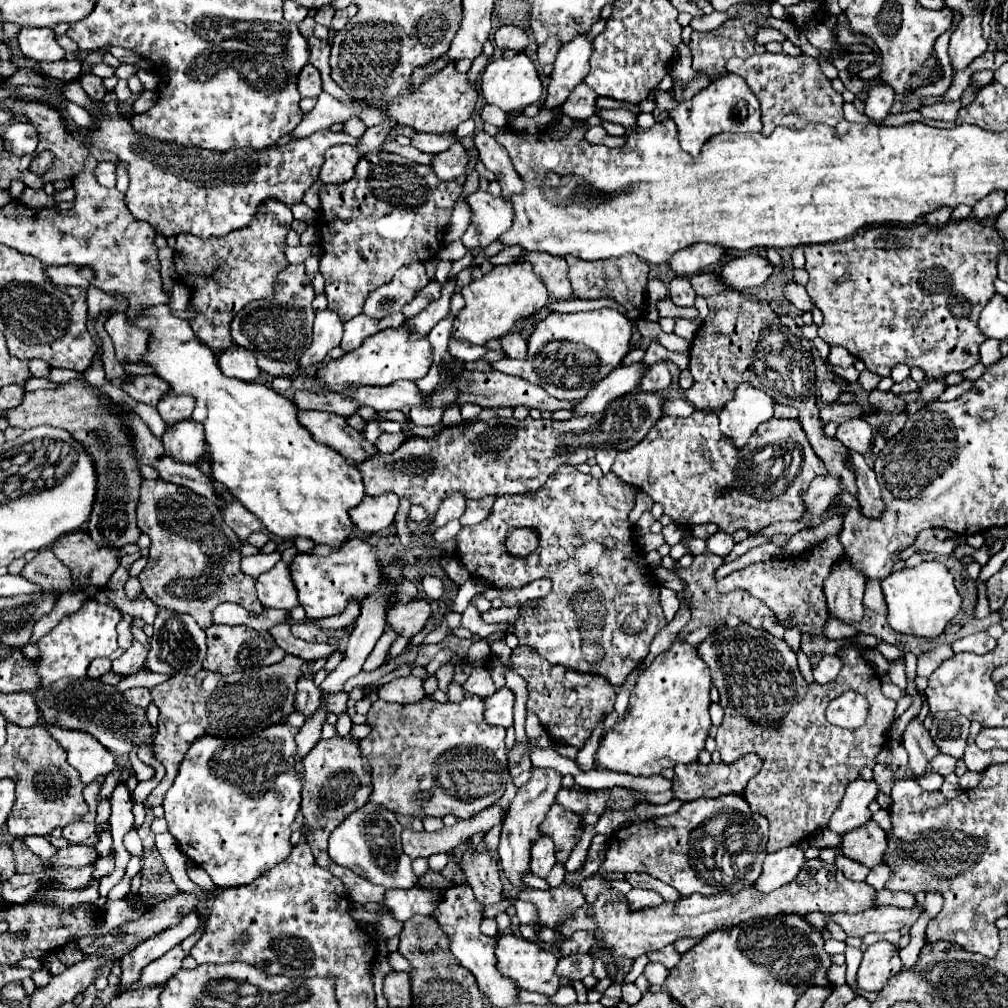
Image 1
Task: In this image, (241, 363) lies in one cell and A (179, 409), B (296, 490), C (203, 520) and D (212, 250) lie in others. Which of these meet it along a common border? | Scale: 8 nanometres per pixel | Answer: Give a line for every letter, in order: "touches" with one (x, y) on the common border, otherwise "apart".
A: apart
B: touches (230, 376)
C: apart
D: touches (226, 348)

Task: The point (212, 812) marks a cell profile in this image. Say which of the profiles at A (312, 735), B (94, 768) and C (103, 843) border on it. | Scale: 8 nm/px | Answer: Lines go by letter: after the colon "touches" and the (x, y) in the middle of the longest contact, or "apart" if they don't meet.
A: touches (296, 746)
B: apart
C: apart

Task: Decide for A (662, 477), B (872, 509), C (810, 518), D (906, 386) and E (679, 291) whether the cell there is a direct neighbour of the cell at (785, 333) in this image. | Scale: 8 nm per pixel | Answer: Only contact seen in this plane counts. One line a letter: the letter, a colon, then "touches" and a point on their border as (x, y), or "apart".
A: touches (813, 450)
B: touches (855, 474)
C: touches (837, 478)
D: apart
E: touches (692, 286)

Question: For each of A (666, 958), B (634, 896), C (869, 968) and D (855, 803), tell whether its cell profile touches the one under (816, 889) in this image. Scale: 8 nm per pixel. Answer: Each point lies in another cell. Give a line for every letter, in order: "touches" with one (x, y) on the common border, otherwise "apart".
A: touches (659, 948)
B: touches (640, 908)
C: apart
D: apart

